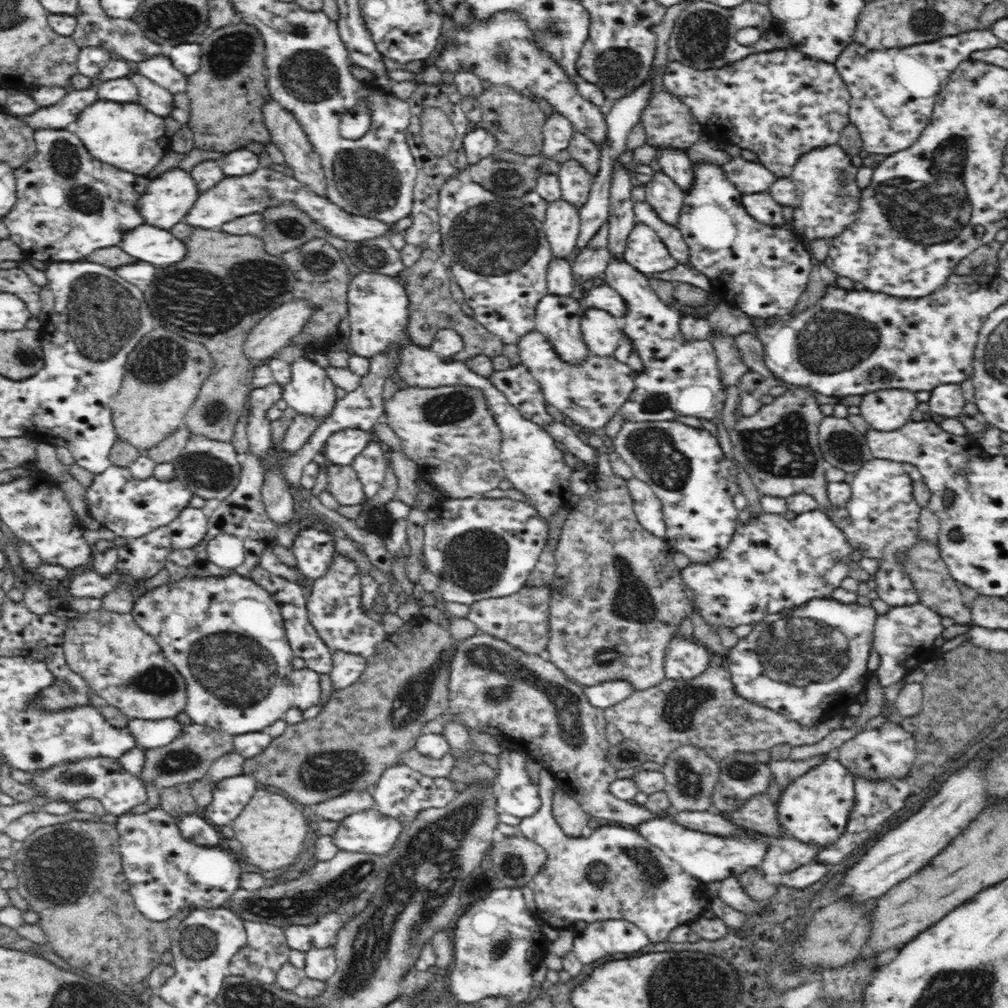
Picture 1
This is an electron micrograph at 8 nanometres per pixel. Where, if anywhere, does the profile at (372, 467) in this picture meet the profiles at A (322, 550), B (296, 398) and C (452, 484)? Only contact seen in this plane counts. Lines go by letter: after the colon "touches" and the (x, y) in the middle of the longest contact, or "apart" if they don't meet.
A: apart
B: apart
C: apart

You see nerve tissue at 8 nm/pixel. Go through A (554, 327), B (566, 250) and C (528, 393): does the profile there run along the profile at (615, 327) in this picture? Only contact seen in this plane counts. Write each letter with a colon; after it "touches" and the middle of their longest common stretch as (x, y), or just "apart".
A: touches (581, 332)
B: apart
C: apart

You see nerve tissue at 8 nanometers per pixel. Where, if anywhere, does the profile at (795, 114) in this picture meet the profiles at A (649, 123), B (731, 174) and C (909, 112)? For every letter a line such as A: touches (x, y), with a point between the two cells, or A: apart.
A: touches (688, 108)
B: touches (769, 170)
C: touches (846, 88)

